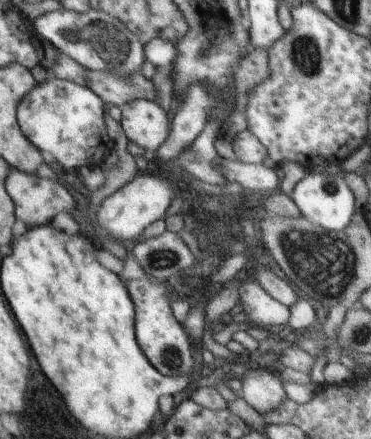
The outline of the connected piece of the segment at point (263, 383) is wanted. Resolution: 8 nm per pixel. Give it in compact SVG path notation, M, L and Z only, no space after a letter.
M262 366L246 370L242 377L242 388L238 396L244 398L261 416L283 408L283 402L289 397L275 370Z

